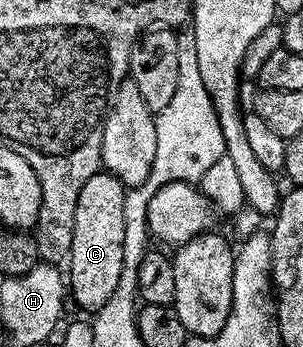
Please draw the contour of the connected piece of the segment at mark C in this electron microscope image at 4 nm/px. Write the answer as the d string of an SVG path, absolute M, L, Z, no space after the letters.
M100 170L84 182L80 190L80 198L76 198L76 226L72 229L72 250L68 261L68 292L74 295L74 300L82 308L97 310L112 298L116 290L116 282L120 282L120 274L124 266L124 202L127 187L110 172Z

